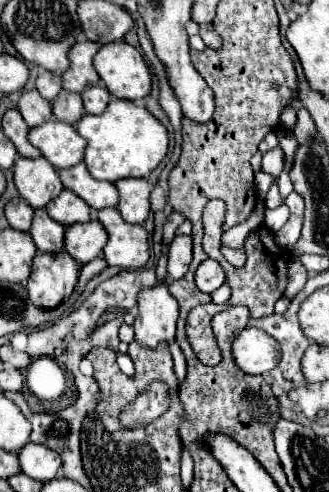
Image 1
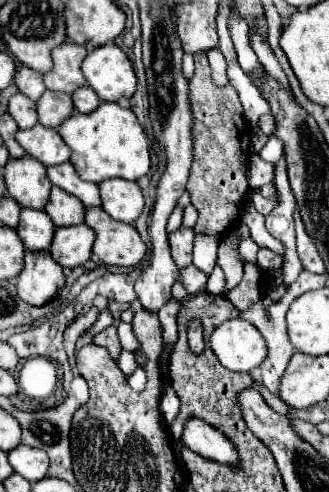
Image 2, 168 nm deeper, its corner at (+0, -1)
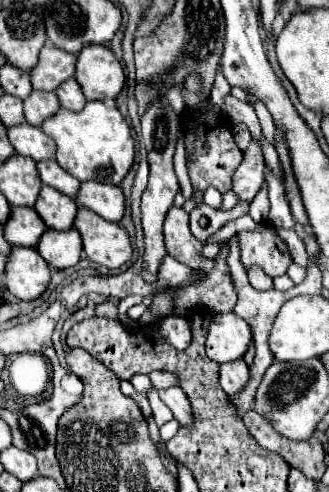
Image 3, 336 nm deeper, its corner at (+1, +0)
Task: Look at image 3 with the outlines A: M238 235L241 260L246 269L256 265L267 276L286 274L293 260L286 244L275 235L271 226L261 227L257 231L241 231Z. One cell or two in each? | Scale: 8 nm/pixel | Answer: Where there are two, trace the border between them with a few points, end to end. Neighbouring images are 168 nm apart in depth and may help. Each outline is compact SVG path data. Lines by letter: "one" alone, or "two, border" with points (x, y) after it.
A: one

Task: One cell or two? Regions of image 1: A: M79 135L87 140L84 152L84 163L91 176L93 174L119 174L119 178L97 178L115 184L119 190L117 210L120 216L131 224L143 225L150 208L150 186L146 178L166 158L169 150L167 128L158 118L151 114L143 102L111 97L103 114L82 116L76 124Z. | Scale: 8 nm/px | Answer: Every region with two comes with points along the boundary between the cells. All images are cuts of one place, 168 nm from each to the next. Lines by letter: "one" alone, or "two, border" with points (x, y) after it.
A: two, border (145, 178), (129, 176), (118, 179), (114, 183)

